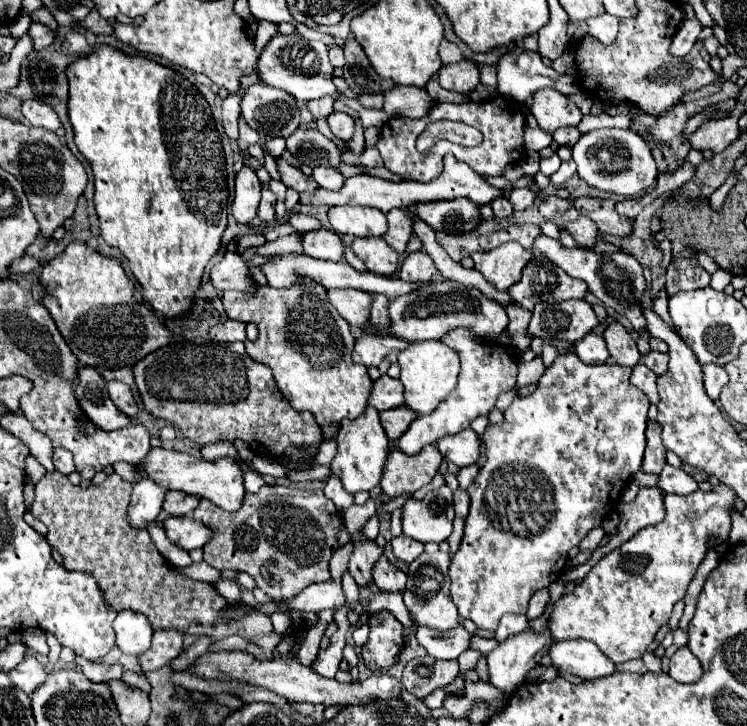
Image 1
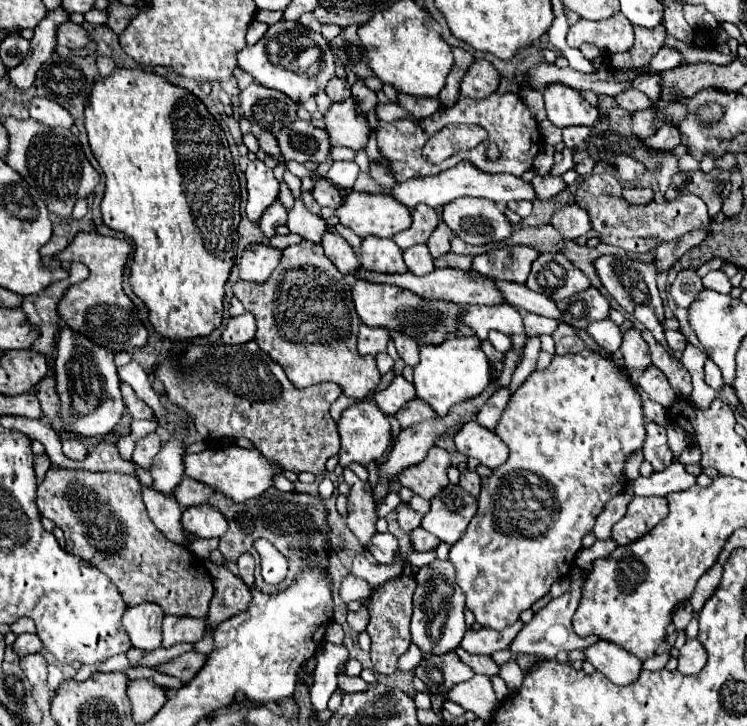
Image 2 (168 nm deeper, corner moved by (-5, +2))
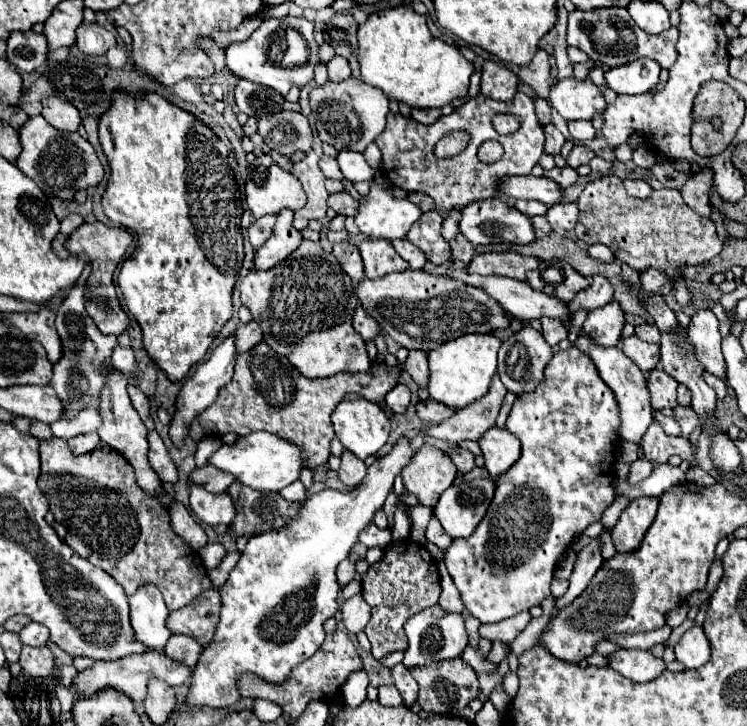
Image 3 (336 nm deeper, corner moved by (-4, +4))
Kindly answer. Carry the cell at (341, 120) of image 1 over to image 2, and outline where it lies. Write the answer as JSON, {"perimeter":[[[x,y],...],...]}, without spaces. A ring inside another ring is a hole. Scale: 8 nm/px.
{"perimeter":[[[353,96],[341,102],[333,102],[323,118],[331,146],[347,146],[353,152],[367,146],[371,126]]]}

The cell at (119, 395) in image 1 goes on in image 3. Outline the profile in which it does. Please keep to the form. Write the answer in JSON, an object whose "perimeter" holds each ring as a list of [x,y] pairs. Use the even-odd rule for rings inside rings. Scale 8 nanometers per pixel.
{"perimeter":[[[130,384],[128,394],[130,394],[132,406],[134,406],[136,412],[140,414],[144,426],[146,426],[146,428],[154,428],[154,422],[152,422],[152,416],[150,416],[150,398],[148,398],[142,390],[138,390],[134,384]]]}

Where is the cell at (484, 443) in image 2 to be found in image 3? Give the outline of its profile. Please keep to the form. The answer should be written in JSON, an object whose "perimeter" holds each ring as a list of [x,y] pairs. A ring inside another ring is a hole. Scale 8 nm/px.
{"perimeter":[[[496,426],[490,428],[490,432],[486,432],[478,444],[484,456],[484,466],[492,478],[506,472],[506,468],[510,468],[520,454],[520,440],[508,430]]]}

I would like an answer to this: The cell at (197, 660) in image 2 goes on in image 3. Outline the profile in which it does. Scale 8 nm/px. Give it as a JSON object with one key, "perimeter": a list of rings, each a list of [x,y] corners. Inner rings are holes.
{"perimeter":[[[148,650],[146,654],[132,654],[122,660],[114,660],[114,662],[96,662],[90,670],[80,672],[76,676],[74,688],[82,690],[86,694],[92,694],[104,686],[112,686],[112,688],[118,688],[124,694],[128,694],[134,702],[142,702],[146,698],[146,682],[150,678],[160,678],[160,680],[168,682],[170,686],[180,686],[186,678],[190,678],[190,668],[186,668],[186,664],[178,664],[176,660],[170,660],[166,654]]]}

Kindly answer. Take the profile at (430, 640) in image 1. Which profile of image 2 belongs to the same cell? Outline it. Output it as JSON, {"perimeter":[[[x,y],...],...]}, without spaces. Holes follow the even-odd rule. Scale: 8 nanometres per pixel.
{"perimeter":[[[517,620],[505,630],[491,630],[491,628],[481,628],[477,632],[467,630],[461,642],[461,648],[465,648],[471,654],[493,654],[497,650],[507,650],[521,628],[523,628],[523,622]]]}

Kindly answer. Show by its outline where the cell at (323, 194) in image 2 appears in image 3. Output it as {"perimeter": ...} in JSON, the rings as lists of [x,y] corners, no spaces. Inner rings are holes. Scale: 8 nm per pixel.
{"perimeter":[[[338,192],[338,194],[330,194],[328,196],[328,206],[336,212],[336,214],[344,214],[344,216],[354,216],[358,202],[346,194],[346,192]]]}

